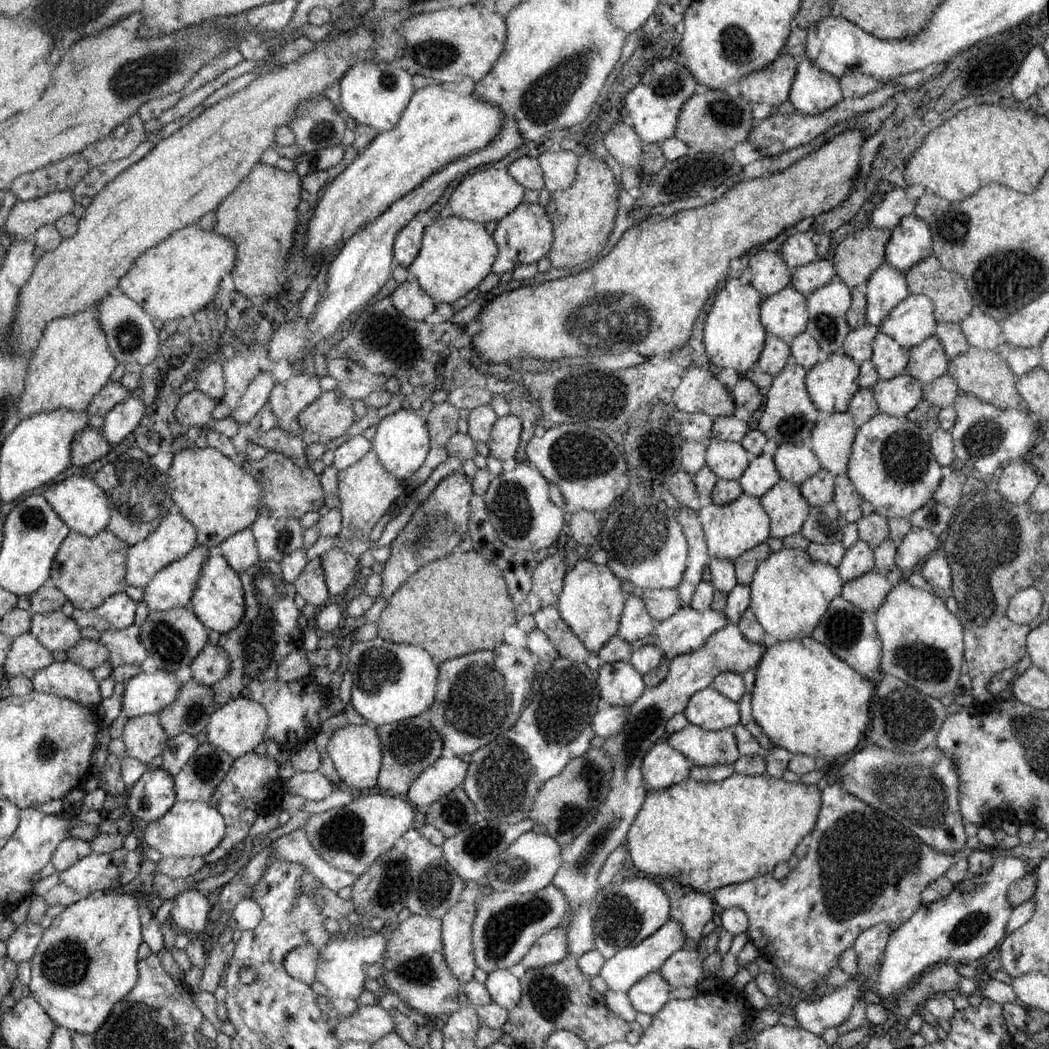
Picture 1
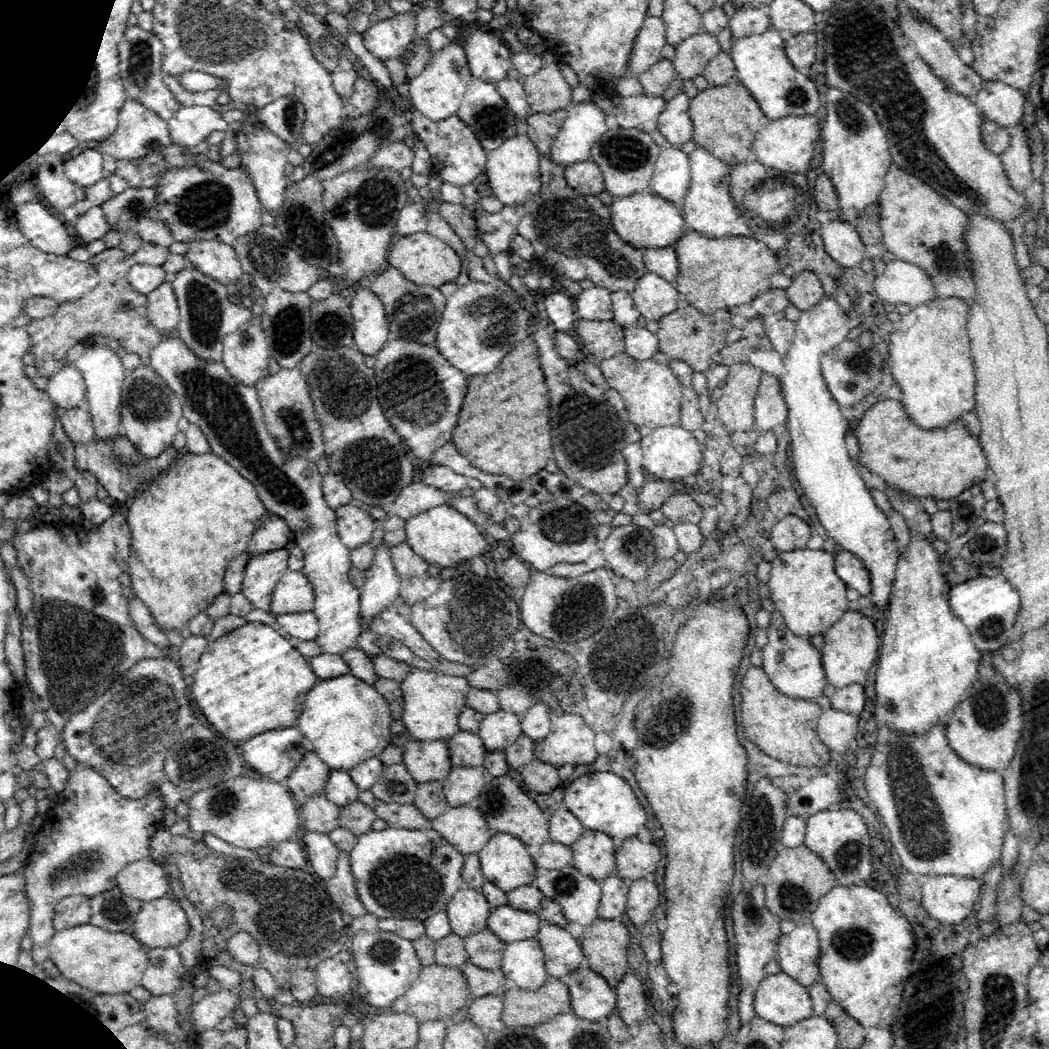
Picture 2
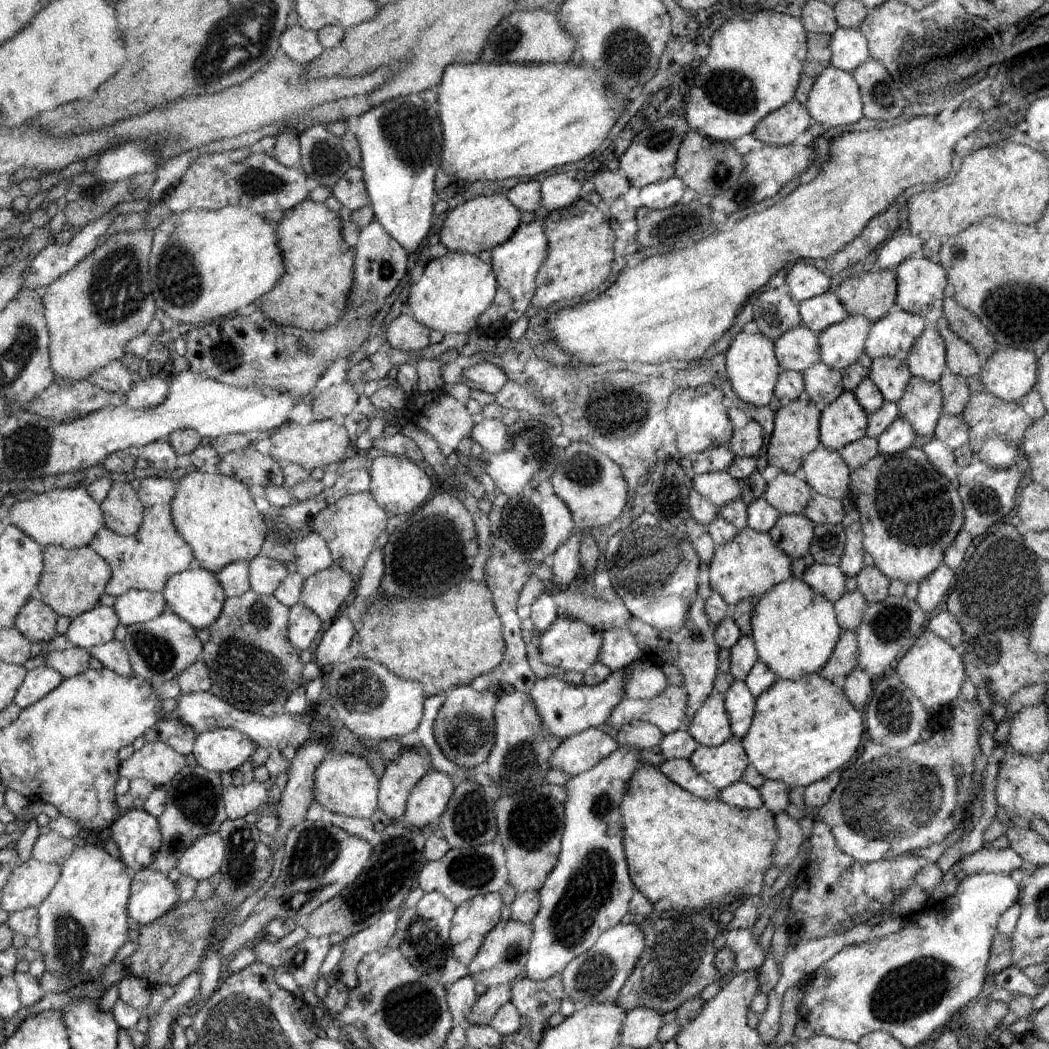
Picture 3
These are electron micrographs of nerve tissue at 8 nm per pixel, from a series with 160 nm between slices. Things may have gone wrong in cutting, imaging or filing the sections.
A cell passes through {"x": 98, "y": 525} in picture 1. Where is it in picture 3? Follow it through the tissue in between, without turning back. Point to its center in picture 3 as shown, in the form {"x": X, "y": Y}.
{"x": 66, "y": 517}

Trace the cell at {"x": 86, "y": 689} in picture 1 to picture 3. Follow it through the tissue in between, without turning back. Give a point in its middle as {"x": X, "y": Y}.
{"x": 40, "y": 681}

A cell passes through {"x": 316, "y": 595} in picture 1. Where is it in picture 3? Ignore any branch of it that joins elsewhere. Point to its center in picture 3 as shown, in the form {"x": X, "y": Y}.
{"x": 305, "y": 625}

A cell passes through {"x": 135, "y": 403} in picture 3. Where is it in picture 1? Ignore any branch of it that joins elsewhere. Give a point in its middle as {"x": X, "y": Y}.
{"x": 126, "y": 416}

